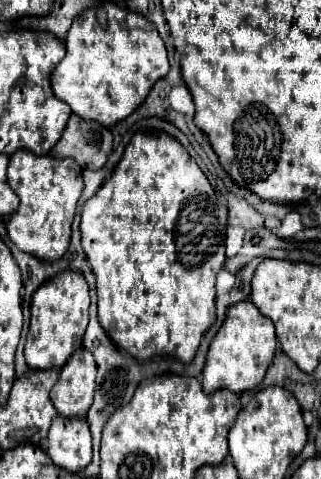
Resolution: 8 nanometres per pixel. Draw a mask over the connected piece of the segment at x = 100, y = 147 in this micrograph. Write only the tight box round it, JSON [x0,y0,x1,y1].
[51,115,113,169]

